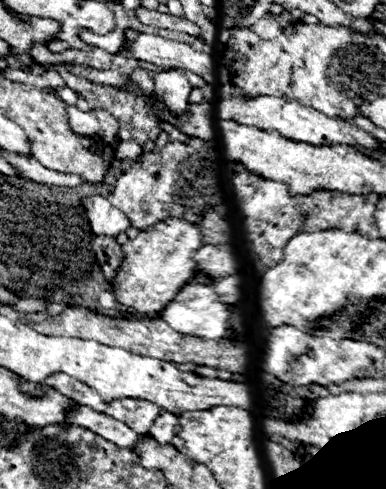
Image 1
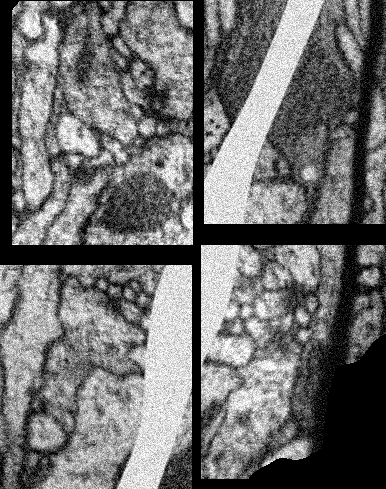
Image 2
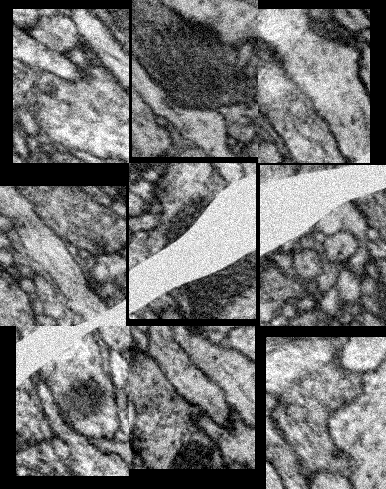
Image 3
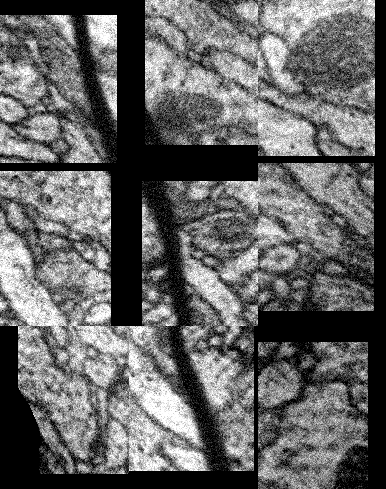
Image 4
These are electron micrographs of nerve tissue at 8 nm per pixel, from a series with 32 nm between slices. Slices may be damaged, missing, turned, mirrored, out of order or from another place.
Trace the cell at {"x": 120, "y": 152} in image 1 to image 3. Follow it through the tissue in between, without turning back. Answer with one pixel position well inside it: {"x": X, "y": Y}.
{"x": 142, "y": 189}

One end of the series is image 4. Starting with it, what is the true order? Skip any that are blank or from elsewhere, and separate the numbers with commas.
4, 3, 2, 1

